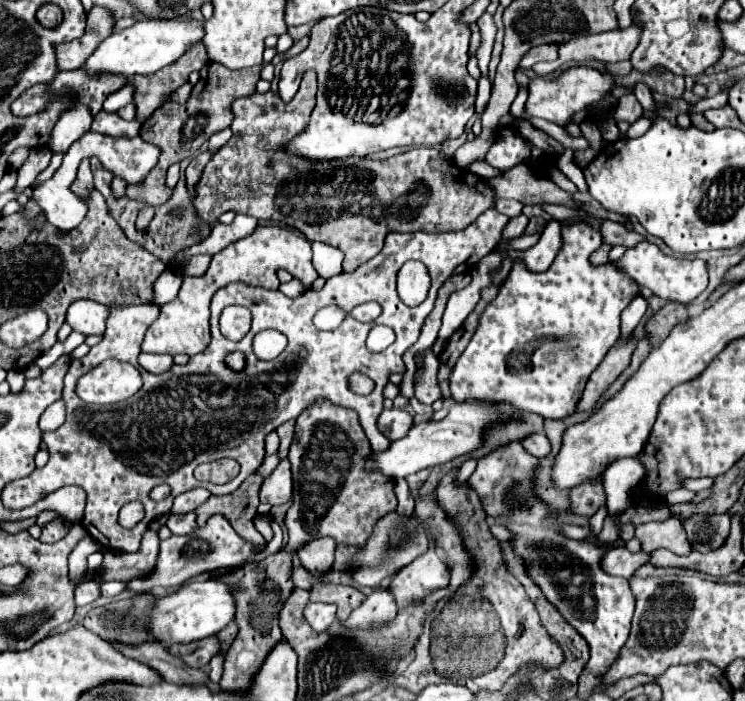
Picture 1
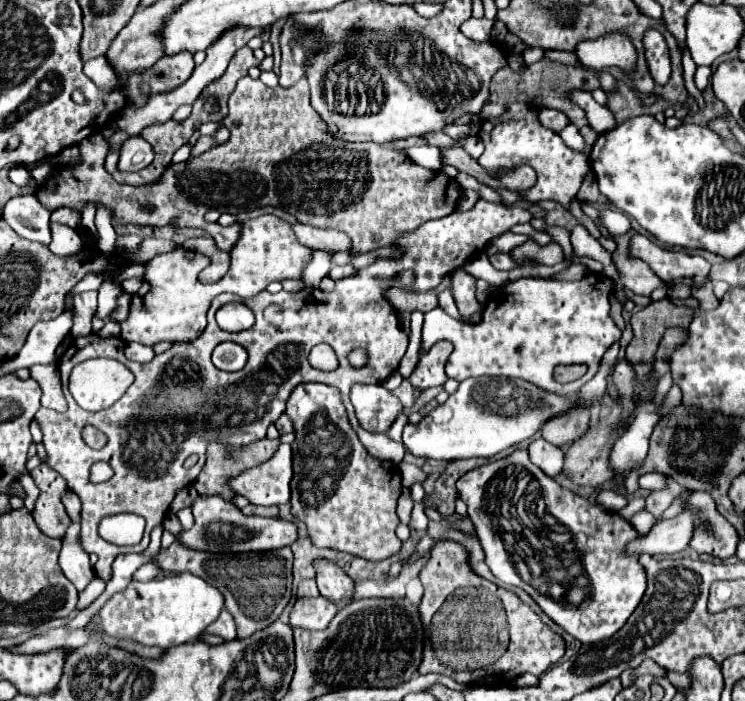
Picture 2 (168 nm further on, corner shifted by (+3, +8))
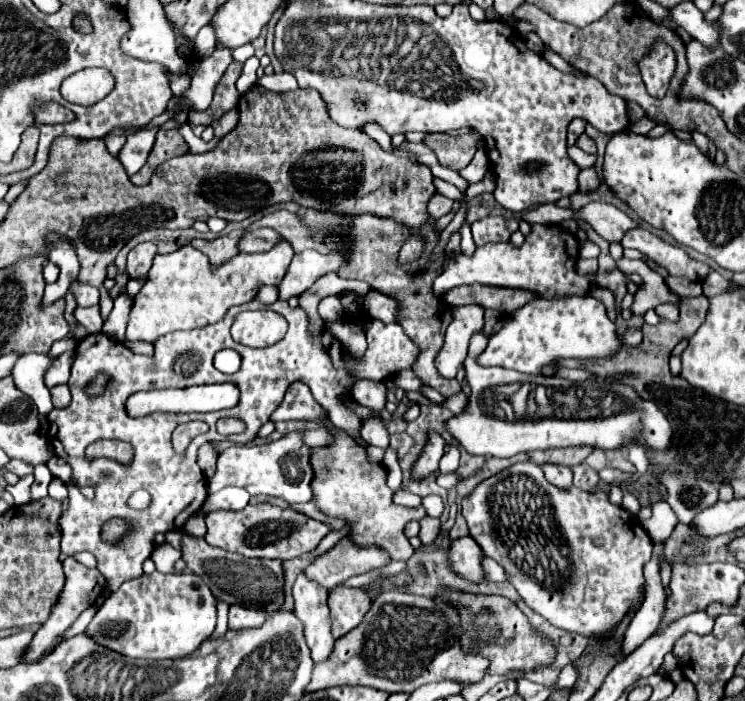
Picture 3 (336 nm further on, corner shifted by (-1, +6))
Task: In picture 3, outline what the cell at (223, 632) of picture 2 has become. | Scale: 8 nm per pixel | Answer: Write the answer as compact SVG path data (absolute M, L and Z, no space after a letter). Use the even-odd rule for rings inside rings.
M230 606L230 614L228 614L228 624L230 628L258 628L262 626L266 620L264 612L260 610L252 610L252 608L244 608L244 606Z

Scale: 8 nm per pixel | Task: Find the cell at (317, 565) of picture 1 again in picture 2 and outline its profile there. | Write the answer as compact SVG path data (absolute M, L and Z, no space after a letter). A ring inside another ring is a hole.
M316 558L312 562L314 570L316 570L316 584L320 594L324 594L326 598L340 602L342 598L350 598L354 584L352 580L342 572L340 566L336 566L334 560L322 560Z

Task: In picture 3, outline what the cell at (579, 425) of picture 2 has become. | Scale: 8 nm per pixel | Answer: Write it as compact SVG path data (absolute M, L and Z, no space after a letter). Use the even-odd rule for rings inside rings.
M550 448L550 450L538 450L528 454L530 462L542 466L542 464L560 464L560 466L568 466L574 468L578 464L582 464L586 460L586 456L590 454L590 448Z

